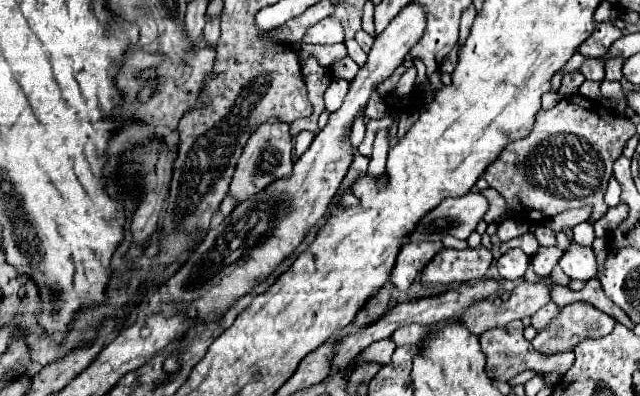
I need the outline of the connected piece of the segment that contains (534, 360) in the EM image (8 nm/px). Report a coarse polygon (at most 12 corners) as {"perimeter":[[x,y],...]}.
{"perimeter":[[519,320],[479,336],[485,372],[511,380],[523,370],[565,374],[575,356],[541,356]]}

